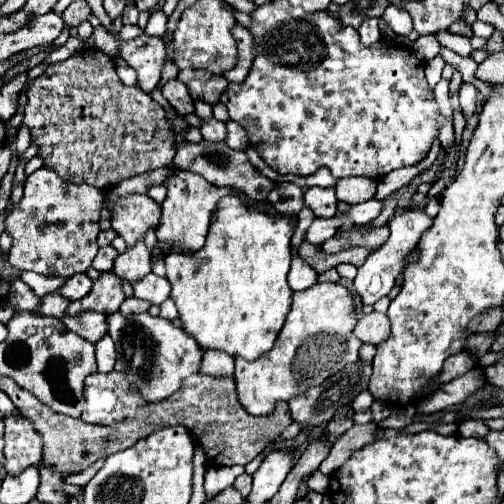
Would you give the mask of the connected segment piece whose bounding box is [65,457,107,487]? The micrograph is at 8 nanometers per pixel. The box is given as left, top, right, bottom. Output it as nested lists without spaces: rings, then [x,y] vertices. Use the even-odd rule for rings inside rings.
[[[107,457],[100,458],[81,473],[65,477],[65,482],[81,487],[86,486],[91,478],[102,468],[106,459]]]

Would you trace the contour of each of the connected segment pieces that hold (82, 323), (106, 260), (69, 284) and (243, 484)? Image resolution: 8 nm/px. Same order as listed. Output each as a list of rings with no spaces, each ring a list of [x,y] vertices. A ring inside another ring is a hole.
[[[89,312],[79,316],[63,316],[61,318],[69,330],[87,338],[91,344],[97,344],[107,334],[107,316],[101,312]]]
[[[107,246],[107,248],[99,248],[95,260],[93,260],[93,268],[99,270],[99,272],[111,272],[113,270],[113,262],[117,258],[117,250],[113,246]]]
[[[75,274],[65,282],[65,286],[61,286],[61,294],[75,302],[85,298],[91,292],[91,288],[93,288],[93,280],[87,274]]]
[[[241,474],[241,476],[235,480],[233,488],[235,488],[243,498],[247,498],[249,492],[251,492],[251,476],[249,476],[249,474]]]

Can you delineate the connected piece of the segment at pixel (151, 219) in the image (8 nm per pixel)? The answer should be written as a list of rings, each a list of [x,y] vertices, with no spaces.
[[[149,196],[121,198],[113,204],[111,224],[127,246],[135,246],[135,242],[143,240],[149,230],[157,230],[161,224],[161,206]]]

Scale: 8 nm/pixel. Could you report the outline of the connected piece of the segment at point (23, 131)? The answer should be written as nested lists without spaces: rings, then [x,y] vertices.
[[[25,125],[21,126],[21,128],[19,129],[17,133],[14,144],[18,152],[18,156],[23,156],[23,154],[25,153],[25,150],[31,144],[31,135],[29,132],[29,128],[27,128],[27,126]]]

